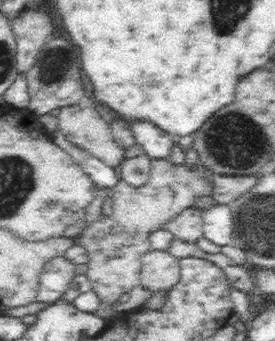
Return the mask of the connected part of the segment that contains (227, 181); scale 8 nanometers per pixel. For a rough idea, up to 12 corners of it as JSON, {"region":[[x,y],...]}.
{"region":[[213,174],[212,203],[231,210],[259,176]]}

